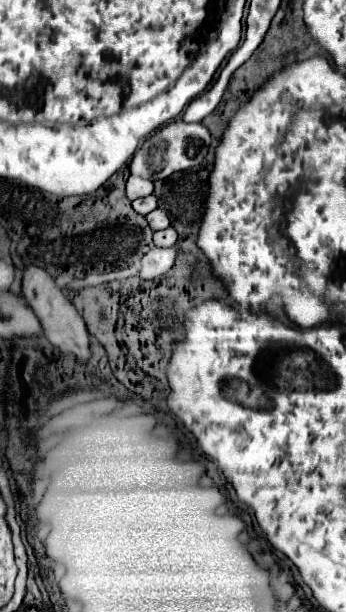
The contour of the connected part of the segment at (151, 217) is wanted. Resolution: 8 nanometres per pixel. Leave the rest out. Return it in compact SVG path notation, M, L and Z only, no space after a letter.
M154 209L152 213L148 213L148 215L146 215L146 221L148 221L148 225L150 225L152 231L160 231L160 229L170 227L168 215L166 215L162 209Z

